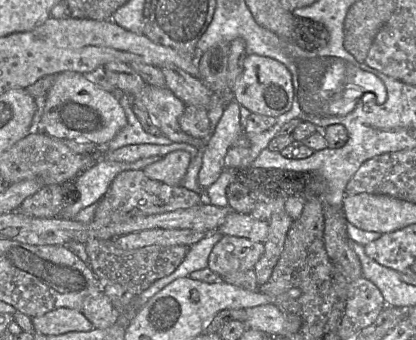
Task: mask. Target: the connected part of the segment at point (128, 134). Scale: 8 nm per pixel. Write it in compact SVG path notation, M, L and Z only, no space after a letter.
M121 95L119 102L125 111L127 123L112 140L106 143L106 151L113 151L127 145L168 145L172 143L172 141L163 134L152 135L143 129L138 117L132 109L132 100L130 95Z

